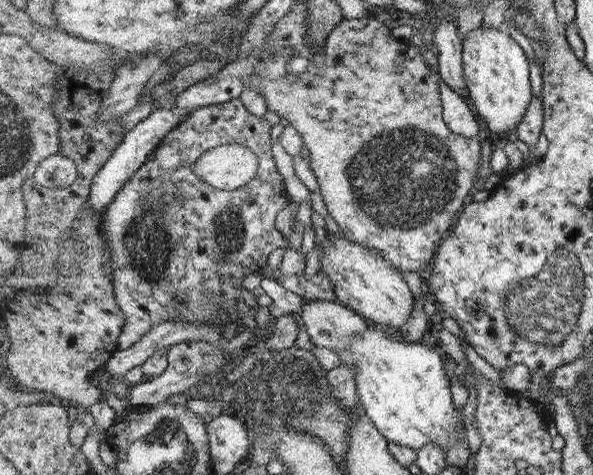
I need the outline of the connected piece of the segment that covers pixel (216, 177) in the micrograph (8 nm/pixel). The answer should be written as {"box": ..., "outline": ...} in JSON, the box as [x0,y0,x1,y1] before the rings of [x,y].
{"box":[195,144,257,190],"outline":[[[223,144],[204,153],[195,172],[221,190],[246,185],[257,172],[256,155],[241,144]]]}

